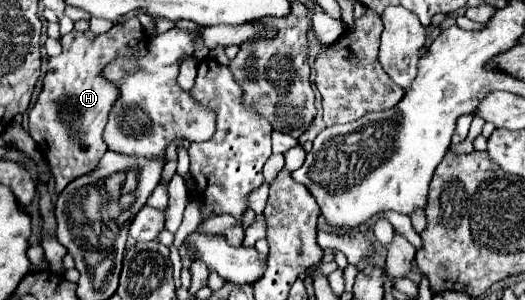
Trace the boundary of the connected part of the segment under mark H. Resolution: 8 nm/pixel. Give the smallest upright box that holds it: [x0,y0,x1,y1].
[29,16,145,194]

